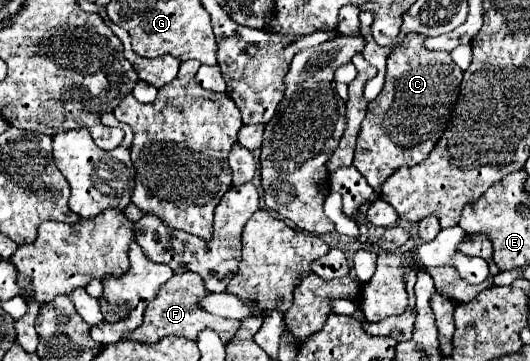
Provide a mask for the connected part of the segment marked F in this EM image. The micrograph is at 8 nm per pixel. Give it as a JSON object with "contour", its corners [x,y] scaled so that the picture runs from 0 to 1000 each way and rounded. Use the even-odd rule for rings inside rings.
{"contour":[[[345,753],[345,759],[330,759],[326,770],[315,776],[315,787],[308,787],[304,814],[285,837],[285,848],[277,848],[277,881],[270,881],[270,898],[262,909],[255,909],[243,925],[243,942],[255,947],[270,947],[270,953],[292,953],[300,942],[308,942],[311,931],[345,931],[357,942],[372,942],[375,914],[398,909],[413,925],[417,947],[428,953],[440,925],[451,914],[451,886],[432,886],[432,881],[402,881],[394,864],[387,864],[375,848],[375,831],[383,831],[391,820],[383,770],[368,753]]]}

